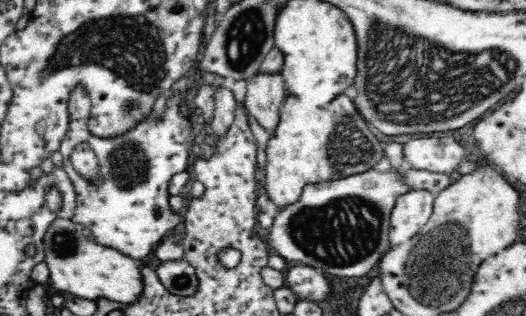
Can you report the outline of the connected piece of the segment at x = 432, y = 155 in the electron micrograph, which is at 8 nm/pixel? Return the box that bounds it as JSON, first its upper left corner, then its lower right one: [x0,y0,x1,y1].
[402,137,465,176]

